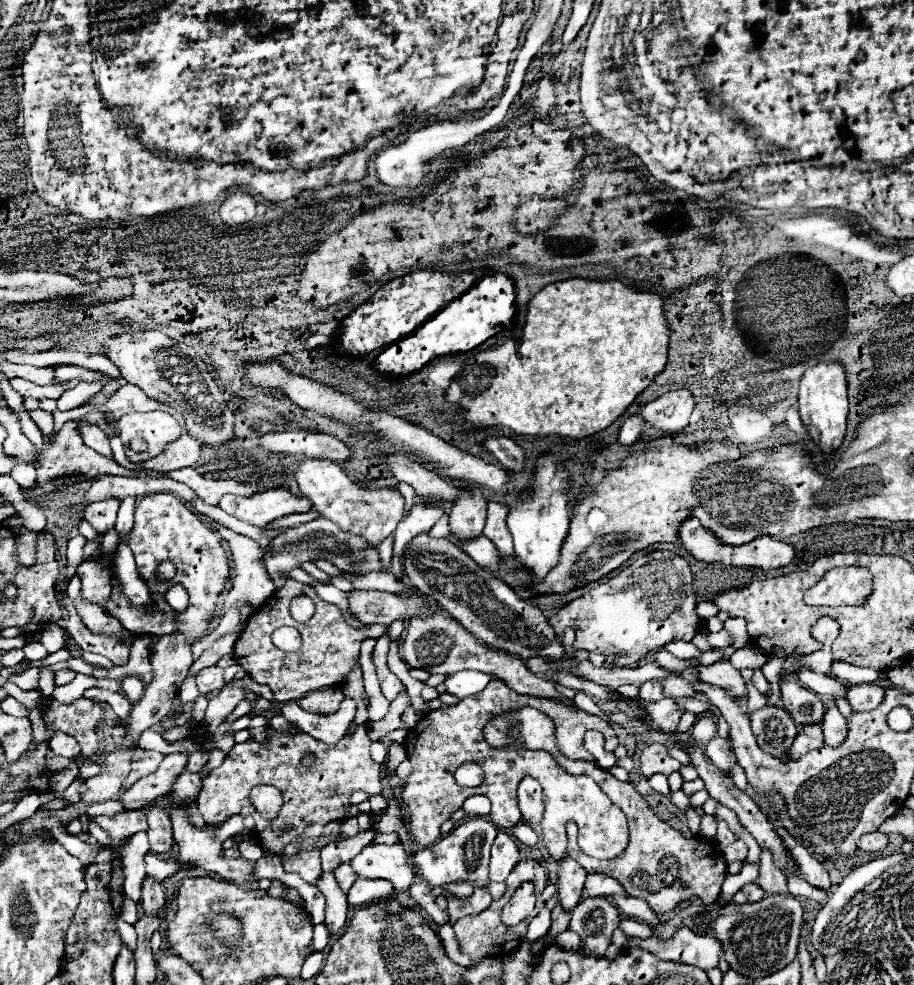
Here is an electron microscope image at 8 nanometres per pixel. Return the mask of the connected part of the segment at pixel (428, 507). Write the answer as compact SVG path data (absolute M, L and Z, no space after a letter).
M417 500L409 514L401 520L401 524L395 530L395 548L393 548L393 560L391 560L391 572L395 576L401 576L403 566L401 566L401 556L409 544L409 540L413 540L415 536L429 532L433 528L433 524L443 516L443 508L431 504L431 500Z

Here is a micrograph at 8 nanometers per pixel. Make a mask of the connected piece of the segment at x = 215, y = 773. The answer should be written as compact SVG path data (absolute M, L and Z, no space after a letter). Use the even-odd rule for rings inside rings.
M365 726L355 728L353 736L341 738L335 746L327 746L305 732L291 734L271 730L267 744L259 744L253 738L243 744L235 744L233 750L227 754L225 762L209 772L209 776L203 780L203 790L197 798L199 812L205 824L219 824L233 814L253 816L255 820L253 834L261 842L263 850L269 854L277 854L281 858L285 872L297 872L305 882L315 884L317 878L321 876L319 850L325 844L323 838L325 824L333 820L343 822L347 818L345 808L349 806L349 796L355 791L363 790L367 792L367 796L383 792L379 780L381 766L371 760L369 746L371 740L367 738ZM305 756L313 756L315 764L309 768L303 766L301 760ZM257 784L269 784L283 792L285 804L275 822L263 820L249 804L249 790ZM295 836L301 838L301 848L297 854L287 856L285 846Z

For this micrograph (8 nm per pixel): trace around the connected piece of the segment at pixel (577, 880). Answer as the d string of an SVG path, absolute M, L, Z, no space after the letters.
M565 856L559 862L559 884L557 884L557 888L559 888L561 906L565 910L571 912L577 906L585 878L587 878L587 872L573 858Z

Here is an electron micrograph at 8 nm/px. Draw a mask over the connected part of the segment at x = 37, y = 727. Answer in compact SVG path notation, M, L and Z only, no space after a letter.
M32 709L29 712L29 720L32 724L32 743L24 754L27 754L29 751L34 749L38 744L44 742L48 736L47 736L47 729L44 723L44 720L41 716L41 713L39 710Z

